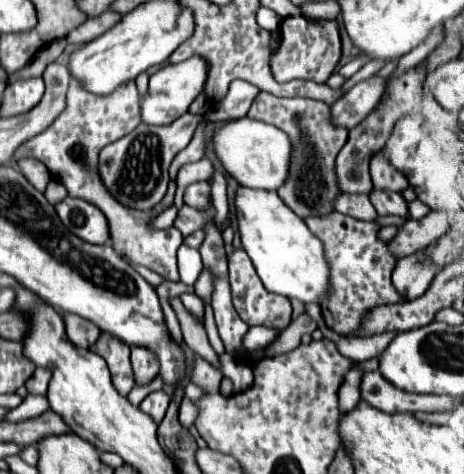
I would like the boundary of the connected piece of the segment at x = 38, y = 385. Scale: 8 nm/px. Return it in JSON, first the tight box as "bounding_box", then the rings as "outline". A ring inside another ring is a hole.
{"bounding_box":[25,369,51,395],"outline":[[[35,369],[35,373],[31,375],[31,379],[25,383],[29,395],[45,395],[47,393],[47,385],[51,379],[51,371],[49,369]]]}

